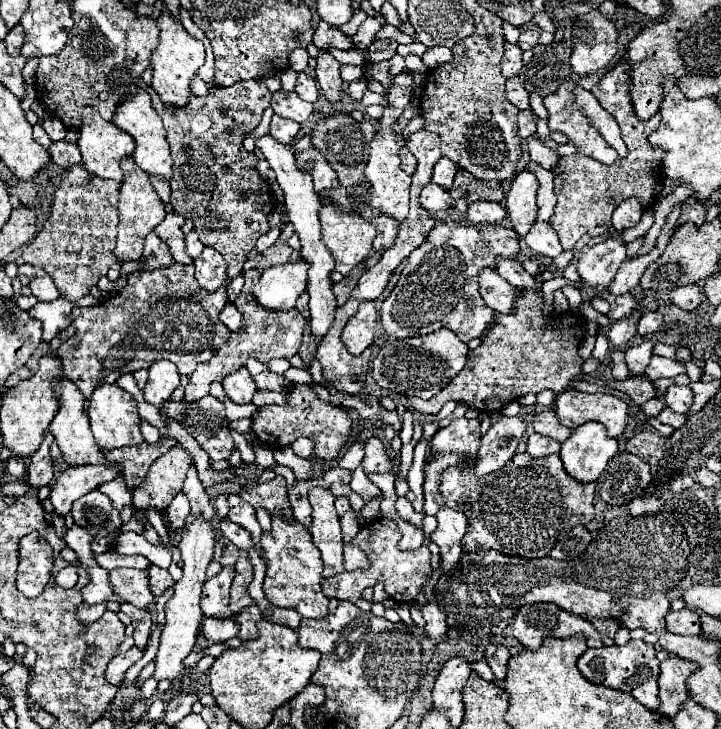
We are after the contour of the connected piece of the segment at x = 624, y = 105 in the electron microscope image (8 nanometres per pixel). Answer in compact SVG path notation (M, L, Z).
M621 60L615 68L603 74L601 82L591 90L599 104L617 120L621 138L629 148L629 156L615 160L611 166L597 164L591 158L581 158L579 154L561 156L557 166L553 168L555 174L555 214L551 216L551 224L555 226L563 250L573 250L575 244L595 226L611 226L611 214L619 202L625 198L637 196L643 208L649 208L655 202L655 188L661 184L661 162L665 150L659 146L649 144L649 134L659 126L659 112L651 120L639 120L633 102L629 96L629 62Z

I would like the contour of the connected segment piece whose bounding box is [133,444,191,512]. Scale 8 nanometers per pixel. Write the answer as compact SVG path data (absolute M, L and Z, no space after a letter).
M179 444L171 448L171 452L167 452L163 458L157 458L151 464L145 480L135 488L133 506L137 510L167 510L175 494L183 488L189 464L191 456Z

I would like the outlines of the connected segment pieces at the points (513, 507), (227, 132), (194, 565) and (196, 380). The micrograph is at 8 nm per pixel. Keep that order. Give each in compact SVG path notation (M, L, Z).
M521 452L503 468L483 478L475 476L475 462L475 456L467 456L465 466L447 468L439 482L445 506L463 510L463 504L471 504L471 512L467 514L467 532L461 540L463 552L497 550L517 558L545 558L561 536L579 524L591 522L595 516L595 484L579 484L577 480L571 480L563 470L559 454L533 458L527 456L527 452Z
M243 80L229 88L215 86L209 90L207 96L191 94L187 104L181 108L173 108L171 104L161 102L159 94L149 88L153 108L161 116L167 142L173 156L173 174L169 180L171 186L171 206L173 212L179 216L187 216L193 220L193 228L199 234L199 240L205 246L215 248L227 262L229 278L235 278L243 270L243 262L247 260L247 252L255 248L255 242L261 234L269 230L267 216L275 208L269 184L257 172L257 156L243 148L243 140L251 128L257 128L263 112L269 108L271 92L263 80Z
M195 518L193 522L185 524L181 530L181 542L177 544L179 552L181 552L181 560L183 560L183 578L173 586L175 594L173 598L167 602L165 606L165 630L161 634L161 646L157 652L157 670L155 670L155 678L157 680L173 680L177 678L177 674L183 668L183 660L185 656L193 650L195 642L197 642L197 632L199 632L199 622L203 618L201 608L199 608L199 600L201 600L201 588L205 582L205 570L209 566L209 562L213 560L213 546L215 546L215 530L213 526L203 518Z
M247 270L247 272L243 272L243 276L245 276L245 284L243 284L239 298L235 300L237 308L243 314L241 328L237 332L231 332L229 340L215 352L215 356L209 362L203 362L197 366L197 370L191 374L191 380L187 384L183 402L195 402L195 400L201 400L203 396L207 396L211 382L221 382L227 374L241 368L247 358L257 358L259 362L269 362L271 358L291 358L299 350L299 342L301 342L305 324L307 324L305 318L301 316L301 312L297 308L287 310L287 312L263 308L251 292L255 282L259 282L261 274L257 270Z

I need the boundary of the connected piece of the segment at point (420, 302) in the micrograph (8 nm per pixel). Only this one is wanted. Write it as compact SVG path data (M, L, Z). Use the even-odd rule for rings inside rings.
M439 220L429 232L427 240L409 254L409 262L403 268L393 292L381 304L381 324L389 336L409 338L425 336L439 328L453 330L459 340L469 342L481 338L493 320L491 308L487 308L479 294L479 270L483 266L495 268L495 258L517 258L519 240L517 234L501 224L461 224Z

